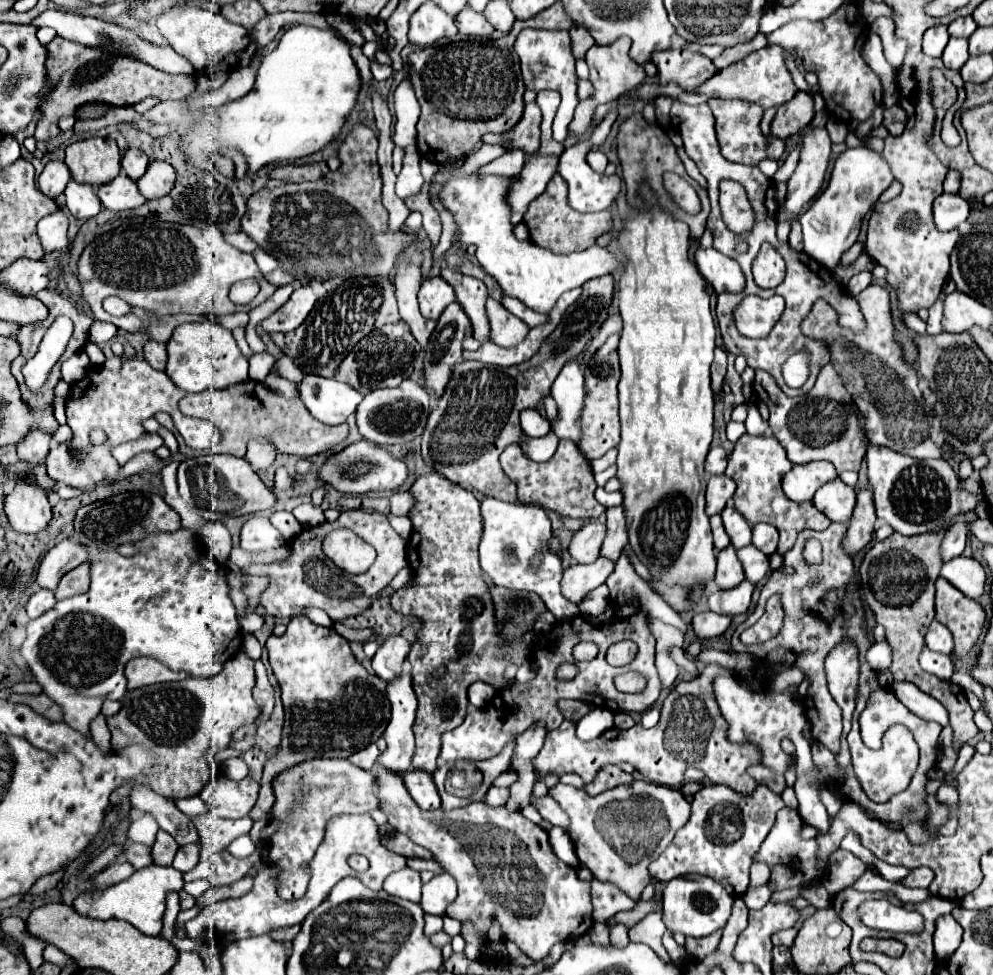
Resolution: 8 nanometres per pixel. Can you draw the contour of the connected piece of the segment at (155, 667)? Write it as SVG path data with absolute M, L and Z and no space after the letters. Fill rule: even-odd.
M141 656L141 658L135 658L135 660L127 662L125 678L127 678L127 690L135 690L135 688L159 684L159 682L183 680L183 678L187 678L187 674L167 670L167 666L161 666L159 660Z

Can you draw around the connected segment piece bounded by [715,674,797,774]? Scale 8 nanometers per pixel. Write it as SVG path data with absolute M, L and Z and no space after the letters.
M721 674L715 678L715 696L717 704L721 708L721 714L727 722L727 740L733 744L755 744L761 750L761 766L773 770L775 774L785 774L789 766L795 762L795 754L785 754L781 750L781 740L789 734L789 704L791 694L797 692L797 688L789 688L781 694L767 692L767 694L755 694L743 688L733 674Z

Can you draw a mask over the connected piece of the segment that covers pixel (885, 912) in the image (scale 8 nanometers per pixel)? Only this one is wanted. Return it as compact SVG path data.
M887 898L863 902L859 908L859 916L871 928L893 930L893 932L919 932L921 920L917 912L909 912L905 908L895 908Z

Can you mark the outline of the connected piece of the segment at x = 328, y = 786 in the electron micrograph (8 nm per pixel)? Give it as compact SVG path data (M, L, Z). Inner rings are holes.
M313 758L279 772L273 778L271 788L275 794L275 804L271 812L279 816L283 824L267 842L267 860L269 868L279 870L279 896L283 900L295 900L305 896L307 892L307 884L311 878L309 862L323 840L327 820L343 812L359 814L375 810L379 806L379 800L375 798L375 774L351 766L351 762L347 762L345 758ZM291 806L299 806L299 810L293 814L293 820L289 820L295 824L285 822L287 818L291 818Z

